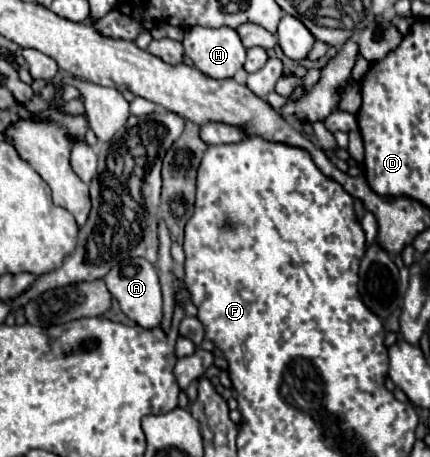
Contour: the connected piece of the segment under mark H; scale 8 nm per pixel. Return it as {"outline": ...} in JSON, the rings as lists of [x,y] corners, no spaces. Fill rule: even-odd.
{"outline":[[[190,28],[182,46],[194,66],[216,80],[234,78],[246,60],[246,48],[232,28]]]}

